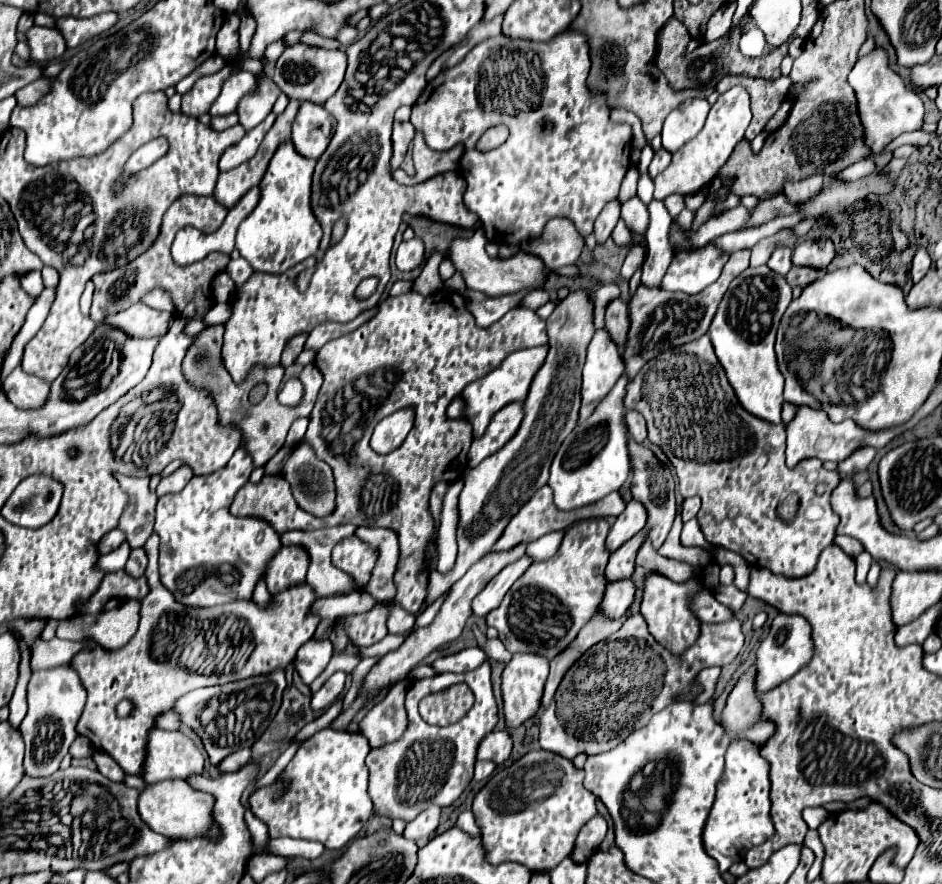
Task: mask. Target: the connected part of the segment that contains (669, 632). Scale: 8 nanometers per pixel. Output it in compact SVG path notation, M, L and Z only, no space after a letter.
M656 573L646 575L646 587L644 587L644 599L640 605L640 613L646 619L650 633L674 655L682 653L682 649L690 647L698 637L700 623L694 617L694 613L690 613L690 593L694 589L702 589L702 583L698 577L688 583L674 583Z

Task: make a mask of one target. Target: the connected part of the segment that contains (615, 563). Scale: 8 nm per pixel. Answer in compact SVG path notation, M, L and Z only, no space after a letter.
M642 529L638 535L634 535L630 541L626 541L618 551L610 555L608 567L606 567L606 577L608 581L616 581L622 577L630 577L634 573L634 559L642 543L648 539L648 529Z

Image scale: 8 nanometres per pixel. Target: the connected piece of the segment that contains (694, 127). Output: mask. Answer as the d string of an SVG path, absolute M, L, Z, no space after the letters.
M694 97L686 99L682 105L678 105L664 121L662 127L662 145L670 153L678 151L684 143L688 143L692 137L696 137L706 121L706 115L710 111L710 105L706 99Z

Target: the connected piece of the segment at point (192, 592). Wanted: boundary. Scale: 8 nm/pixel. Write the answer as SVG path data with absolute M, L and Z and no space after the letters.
M238 447L226 467L210 475L192 477L192 481L180 493L158 497L154 533L160 535L158 559L160 580L162 585L176 597L178 603L212 607L230 603L234 599L250 599L258 577L266 569L266 563L282 547L280 535L274 533L274 529L270 529L270 525L266 525L264 521L252 517L240 519L230 513L230 503L234 501L234 495L242 485L246 485L252 471L254 471L252 457L248 457L248 451L244 447Z

